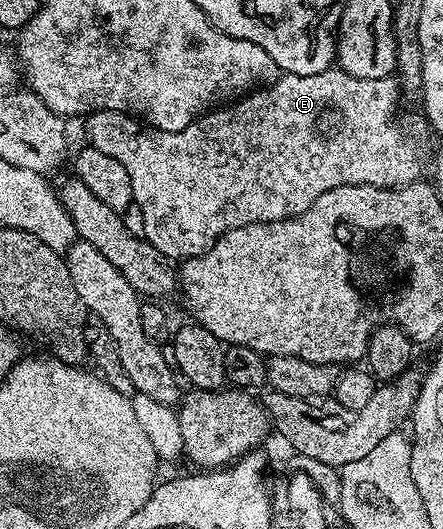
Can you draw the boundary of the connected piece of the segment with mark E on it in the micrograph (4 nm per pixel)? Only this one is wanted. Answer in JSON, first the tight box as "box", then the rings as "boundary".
{"box":[84,66,423,262],"boundary":[[[331,66],[327,72],[311,76],[279,75],[275,84],[259,88],[250,95],[243,96],[241,100],[215,107],[193,120],[188,126],[184,126],[184,130],[179,132],[152,128],[149,124],[126,115],[125,112],[91,112],[89,116],[85,117],[84,124],[86,124],[86,136],[90,139],[87,140],[89,147],[100,150],[100,154],[108,154],[108,158],[116,158],[116,162],[120,162],[120,166],[124,166],[124,170],[128,170],[128,179],[132,181],[134,204],[140,206],[140,211],[144,213],[144,239],[152,246],[156,246],[156,250],[160,250],[162,256],[171,261],[175,260],[174,262],[181,262],[190,259],[191,256],[204,254],[228,230],[250,224],[248,218],[242,216],[242,174],[260,174],[258,178],[254,178],[254,182],[252,182],[254,186],[250,184],[250,188],[264,188],[264,192],[268,192],[268,198],[272,200],[272,206],[274,206],[274,200],[278,194],[278,214],[292,213],[288,214],[288,220],[299,216],[304,210],[308,210],[308,206],[312,206],[312,202],[316,202],[316,198],[320,198],[320,194],[324,194],[328,190],[336,190],[336,186],[367,184],[377,188],[402,188],[419,179],[423,173],[418,148],[398,129],[398,124],[394,121],[394,111],[398,108],[398,92],[400,93],[400,85],[394,76],[386,76],[383,80],[352,78],[352,74],[342,71],[337,66]]]}

